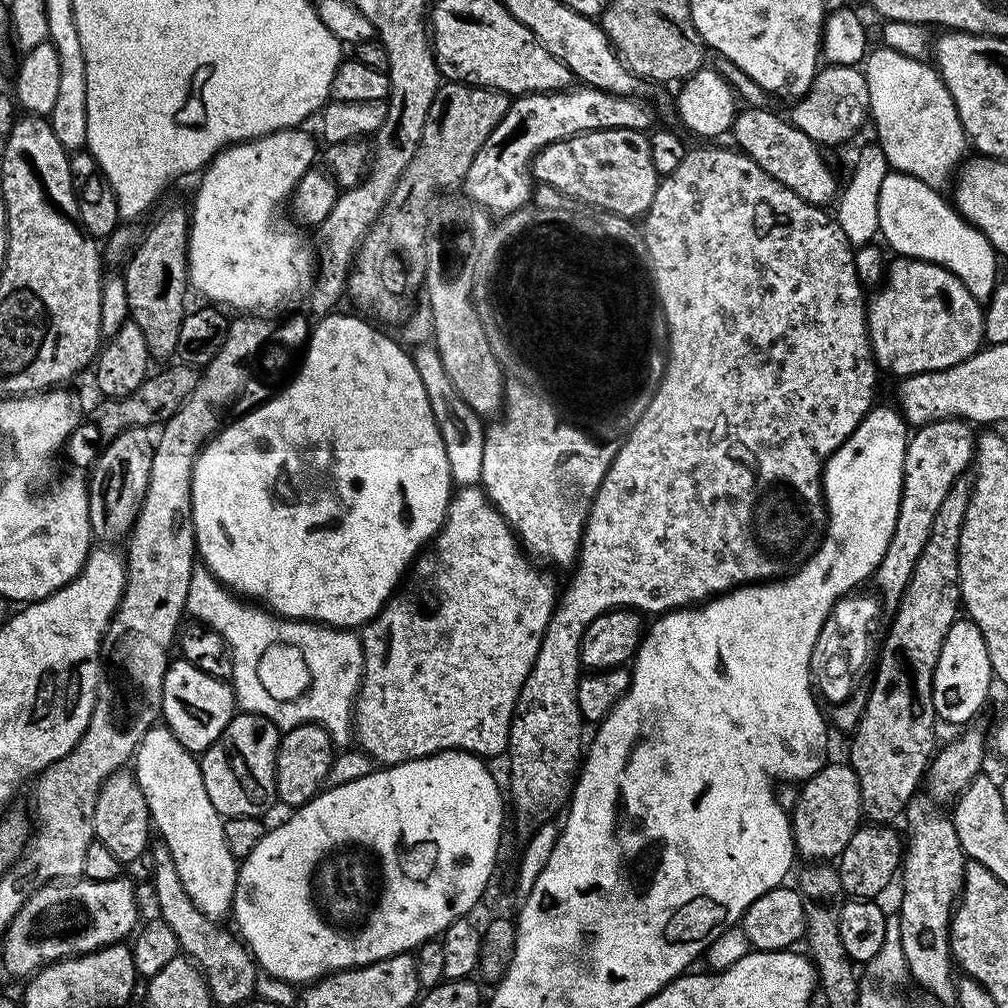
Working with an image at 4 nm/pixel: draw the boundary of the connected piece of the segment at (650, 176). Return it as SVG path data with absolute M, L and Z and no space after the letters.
M590 130L550 142L550 146L540 149L532 160L532 179L536 184L558 190L561 197L568 199L569 196L592 208L601 208L601 213L640 218L650 210L650 202L654 202L654 194L662 177L654 170L654 161L650 159L650 142L645 133L638 130Z

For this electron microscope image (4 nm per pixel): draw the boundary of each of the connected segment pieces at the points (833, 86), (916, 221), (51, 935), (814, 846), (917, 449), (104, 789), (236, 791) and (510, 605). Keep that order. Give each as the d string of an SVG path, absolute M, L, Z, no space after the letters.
M828 64L816 73L807 94L801 97L788 118L796 128L802 130L817 145L832 146L850 139L867 121L869 109L869 87L863 71L853 66Z
M889 171L880 194L879 235L895 255L933 262L948 269L981 302L992 297L999 279L998 253L980 230L942 198L941 191L913 175Z
M77 878L41 883L18 910L2 939L4 968L12 976L31 978L45 964L70 956L85 956L99 948L127 941L137 931L139 916L136 888L127 878L110 882Z
M825 763L822 770L812 775L811 780L803 781L804 788L795 797L790 808L792 821L792 842L797 853L805 856L808 862L832 862L846 850L846 842L861 827L860 787L851 764Z
M953 418L919 425L911 433L904 455L904 485L898 506L898 522L894 522L890 546L886 546L886 554L882 554L882 562L874 573L875 591L885 609L894 610L899 606L914 574L918 554L922 554L926 538L930 538L930 525L934 523L934 514L938 514L938 506L942 506L946 494L950 494L950 486L954 486L954 482L965 475L973 463L974 432L971 430L965 421Z
M121 770L106 778L106 782L100 787L98 802L94 806L94 830L96 839L102 842L102 846L107 846L110 854L114 854L114 858L118 858L121 865L128 866L143 852L145 855L149 851L148 831L152 832L153 828L146 798L135 775L131 771Z
M240 712L232 717L226 730L222 730L220 737L199 757L206 793L222 817L263 817L264 811L271 804L277 803L276 755L281 735L281 729L265 716L253 712Z
M464 486L453 495L448 504L444 525L436 533L430 547L421 551L414 561L414 567L410 572L413 584L409 588L401 587L388 599L384 609L373 620L363 625L360 644L364 647L364 672L360 676L360 691L354 705L354 740L360 743L357 744L359 751L372 757L373 761L380 766L401 764L407 760L417 760L423 756L433 756L436 752L449 750L472 752L481 758L503 757L507 753L512 712L516 709L518 694L538 654L538 646L542 646L544 631L550 622L552 609L558 599L557 589L552 589L551 582L535 566L537 567L522 551L522 545L517 540L516 533L506 523L502 513L492 507L483 487Z

